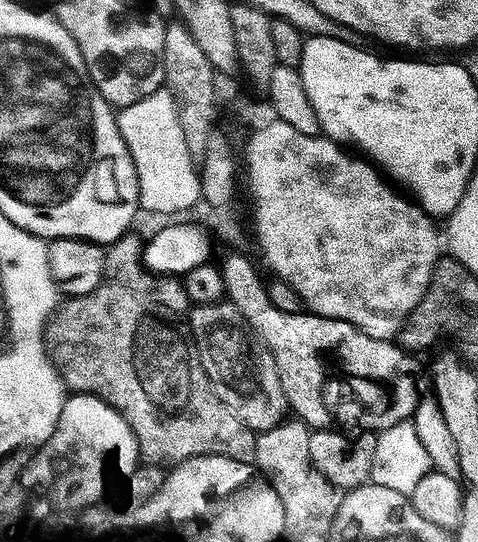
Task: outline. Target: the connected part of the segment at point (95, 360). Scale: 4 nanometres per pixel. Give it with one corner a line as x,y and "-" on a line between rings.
129,233
114,244
107,248
108,264
106,265
106,273
102,285
94,293
90,293
86,297
78,297
77,299
69,298
67,301
61,302
57,312
53,315
48,327
44,331
44,346
48,352
48,358
52,360
52,364
60,370
60,375
64,378
64,385
69,392
78,395
96,395
102,401
106,401
106,405
110,405
121,415
126,421
126,425
130,425
130,429
134,433
134,437
140,446
141,458
152,457
152,447
158,447
158,429
154,427
154,419
150,415
150,407
158,407
162,405
162,397
158,397
162,393
162,373
168,373
168,369
188,369
188,367
197,367
200,363
200,353
195,343
190,338
189,328
186,326
186,320
190,315
190,300
185,291
185,284
176,277
161,277
151,274
145,270
142,262
145,244
140,241
136,233

